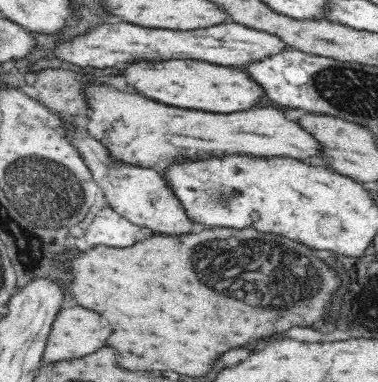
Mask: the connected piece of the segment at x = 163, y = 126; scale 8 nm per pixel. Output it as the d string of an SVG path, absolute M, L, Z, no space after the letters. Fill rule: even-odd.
M96 81L96 82L95 82L95 83L90 83L90 84L89 84L89 85L88 85L88 86L87 86L87 87L86 87L86 88L85 88L85 95L86 95L86 96L87 96L87 101L88 101L88 104L89 104L89 107L90 107L90 110L91 110L91 113L90 113L90 114L89 114L89 117L90 117L90 122L89 122L89 125L88 125L88 128L87 128L87 131L88 131L88 134L90 134L90 135L92 135L92 138L94 138L94 139L96 139L96 140L98 140L98 141L100 141L100 143L101 143L101 144L102 144L102 145L103 145L103 146L104 146L104 147L105 147L105 151L108 151L108 157L110 157L110 159L112 159L112 163L124 163L124 165L132 165L132 166L136 166L136 167L142 167L142 168L151 168L151 169L156 169L156 170L157 170L157 171L160 171L160 172L166 172L166 171L167 171L167 170L168 170L168 169L169 169L169 168L170 168L170 167L171 167L171 166L172 166L172 165L173 165L173 164L174 164L174 163L177 163L177 162L178 162L178 161L183 161L183 160L184 160L184 159L186 159L186 160L188 160L188 161L198 161L198 160L200 160L200 161L201 161L201 160L204 160L204 159L211 159L211 158L212 158L212 157L218 157L218 158L220 158L220 157L223 157L223 156L226 156L226 154L228 154L228 155L246 155L246 157L256 157L256 158L258 158L258 157L264 157L264 159L271 159L271 158L272 158L272 157L286 157L286 158L288 158L288 159L296 159L296 160L298 160L298 161L300 161L300 162L302 162L302 163L304 163L304 164L306 164L306 165L308 165L308 166L316 166L316 165L318 165L318 167L326 167L326 169L330 169L330 171L334 171L334 173L338 173L338 175L344 175L344 174L339 174L339 172L335 172L335 170L333 170L333 168L331 168L331 166L329 166L329 164L327 164L327 162L326 162L326 159L325 159L325 156L323 156L323 148L321 148L321 146L322 146L322 145L320 145L320 143L318 143L318 142L317 142L317 141L316 141L316 136L312 136L312 135L310 135L310 134L309 134L309 132L308 132L308 131L307 131L307 130L304 130L304 128L302 128L302 127L301 127L301 126L300 126L300 125L299 125L299 123L298 123L298 122L293 122L293 121L290 121L290 120L288 120L288 119L286 119L286 115L284 115L284 113L283 113L283 112L282 112L282 111L281 111L281 109L280 109L280 108L277 108L277 107L272 107L272 106L271 106L271 107L270 107L270 106L268 106L268 108L253 108L253 109L250 109L250 110L246 110L246 112L236 112L236 114L232 114L232 116L216 116L216 114L212 114L212 112L196 112L196 110L182 110L182 108L172 108L172 106L166 106L166 104L160 104L160 102L152 102L152 100L146 100L146 98L142 98L142 96L134 96L134 94L132 94L132 93L128 93L128 92L124 92L124 91L119 91L119 90L118 90L118 88L116 88L116 87L113 87L113 86L112 86L112 85L107 85L107 84L106 84L106 83L104 83L104 84L102 84L102 83L100 83L100 82L99 82L99 81Z

